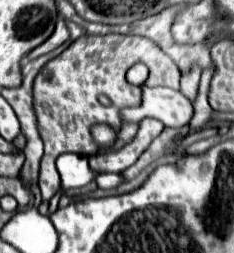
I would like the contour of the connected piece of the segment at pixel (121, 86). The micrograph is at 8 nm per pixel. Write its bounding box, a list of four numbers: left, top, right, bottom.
[34,36,178,200]

